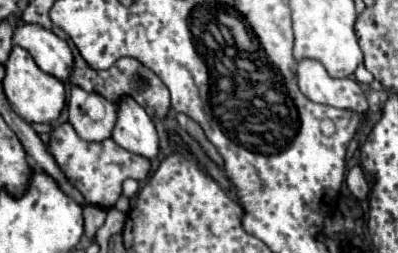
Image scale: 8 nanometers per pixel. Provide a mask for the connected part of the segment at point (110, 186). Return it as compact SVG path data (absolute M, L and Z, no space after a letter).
M63 123L51 131L49 153L55 157L57 165L61 167L65 177L73 183L73 187L81 191L85 201L101 209L109 209L117 203L125 179L137 179L137 181L145 179L151 169L149 159L121 149L113 139L105 139L101 143L83 141L69 123Z

